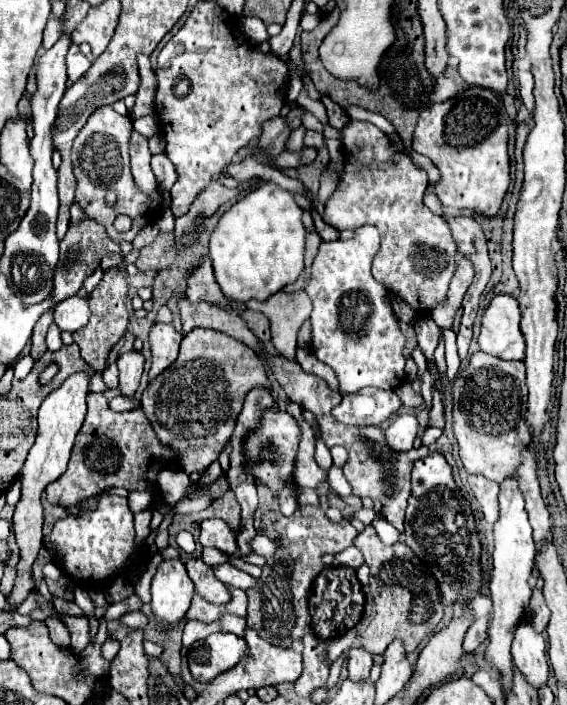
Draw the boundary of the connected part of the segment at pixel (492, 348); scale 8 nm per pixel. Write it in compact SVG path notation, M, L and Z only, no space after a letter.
M494 295L484 309L480 351L500 359L524 359L520 307L512 295Z

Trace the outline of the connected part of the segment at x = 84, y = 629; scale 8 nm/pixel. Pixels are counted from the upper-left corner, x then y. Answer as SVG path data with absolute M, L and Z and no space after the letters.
M64 616L64 623L70 631L71 649L79 654L90 642L89 622L86 617Z

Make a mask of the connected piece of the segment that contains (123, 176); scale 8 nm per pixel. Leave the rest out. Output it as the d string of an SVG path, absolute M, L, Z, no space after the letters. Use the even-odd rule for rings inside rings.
M100 107L96 109L88 123L82 127L78 137L74 139L72 145L72 167L74 167L74 177L76 177L76 203L88 215L88 219L102 223L110 235L112 241L122 243L122 241L132 241L138 231L146 225L152 225L160 211L160 193L146 195L142 193L130 173L130 155L128 155L128 139L132 133L132 119L126 115L116 113L112 107ZM106 191L116 193L116 203L110 207L106 203ZM156 213L156 217L150 217ZM118 215L128 215L132 219L132 229L128 233L116 233L114 231L114 219Z

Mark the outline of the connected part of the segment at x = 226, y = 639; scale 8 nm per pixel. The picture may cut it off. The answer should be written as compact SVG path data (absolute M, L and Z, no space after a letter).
M214 633L204 641L192 643L188 649L188 667L196 681L212 681L220 673L232 669L242 655L248 653L242 637L232 633Z

